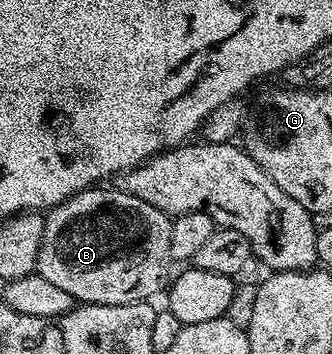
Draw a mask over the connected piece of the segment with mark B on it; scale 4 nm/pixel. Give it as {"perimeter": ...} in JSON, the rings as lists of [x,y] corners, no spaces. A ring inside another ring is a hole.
{"perimeter":[[[93,188],[83,190],[74,196],[70,196],[62,204],[53,206],[51,210],[44,214],[44,231],[42,232],[42,244],[38,248],[38,260],[36,261],[36,273],[42,276],[42,280],[50,280],[57,288],[62,288],[62,292],[70,292],[73,300],[80,304],[91,304],[101,306],[102,304],[134,304],[135,302],[147,302],[155,299],[155,294],[165,289],[169,281],[170,273],[168,269],[174,266],[170,256],[170,228],[172,218],[163,214],[154,204],[138,200],[138,196],[130,196],[122,188],[116,190],[100,190],[104,188]]]}

